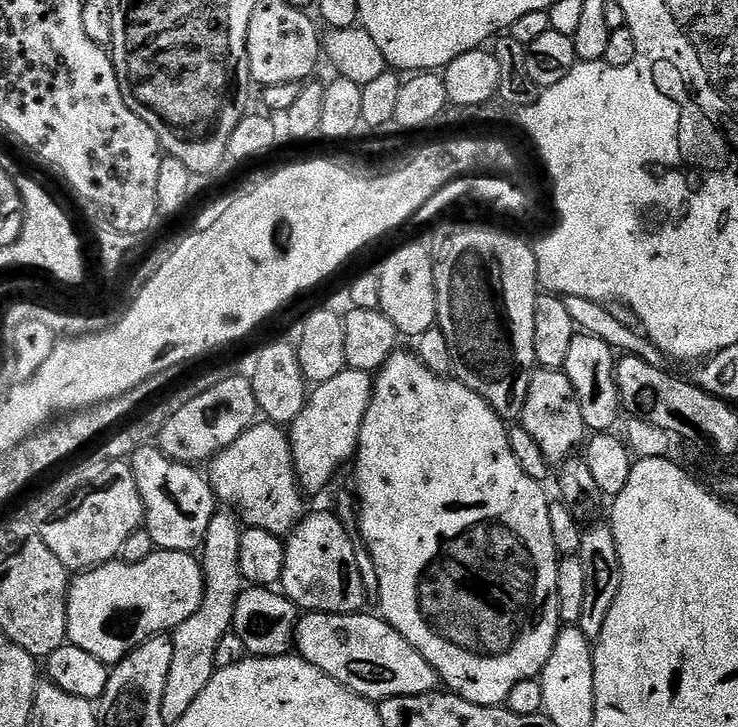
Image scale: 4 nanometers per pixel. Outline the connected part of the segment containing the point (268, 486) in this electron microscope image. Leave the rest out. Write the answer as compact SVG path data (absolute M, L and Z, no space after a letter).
M253 424L226 450L212 457L210 467L206 475L217 501L235 509L247 527L270 530L270 534L284 538L304 519L306 496L296 476L289 433L281 425Z

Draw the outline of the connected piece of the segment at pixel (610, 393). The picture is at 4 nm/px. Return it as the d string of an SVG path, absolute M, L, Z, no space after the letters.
M578 334L574 342L570 342L570 355L566 357L566 366L562 371L568 375L578 394L584 427L589 433L595 434L615 429L616 419L622 416L620 391L616 381L617 359L617 353L601 338Z

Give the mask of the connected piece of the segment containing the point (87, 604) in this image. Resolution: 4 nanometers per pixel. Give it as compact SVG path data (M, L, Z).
M151 552L142 562L125 564L117 558L111 564L100 564L97 568L81 571L71 577L68 585L68 605L66 622L68 640L74 646L82 646L89 654L94 654L103 664L115 666L124 660L139 644L144 644L152 636L168 634L198 606L202 606L204 597L204 570L199 559L191 552Z

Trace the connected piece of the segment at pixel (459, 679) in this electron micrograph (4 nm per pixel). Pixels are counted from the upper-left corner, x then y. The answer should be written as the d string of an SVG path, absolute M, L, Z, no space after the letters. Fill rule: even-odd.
M397 350L392 357L375 373L372 385L372 401L366 410L361 424L360 439L357 442L354 463L356 462L356 478L358 480L358 525L363 547L367 548L374 562L374 570L378 570L379 615L430 666L434 666L439 683L454 696L461 696L466 702L474 702L478 706L495 708L503 705L510 698L510 690L518 686L518 682L535 680L546 666L546 658L550 658L550 650L554 650L554 642L560 629L558 614L558 566L560 560L554 546L550 530L550 496L544 493L545 485L539 480L530 478L522 466L518 466L518 458L514 458L514 450L508 437L509 425L501 420L498 413L484 399L465 384L448 376L436 376L411 351Z

